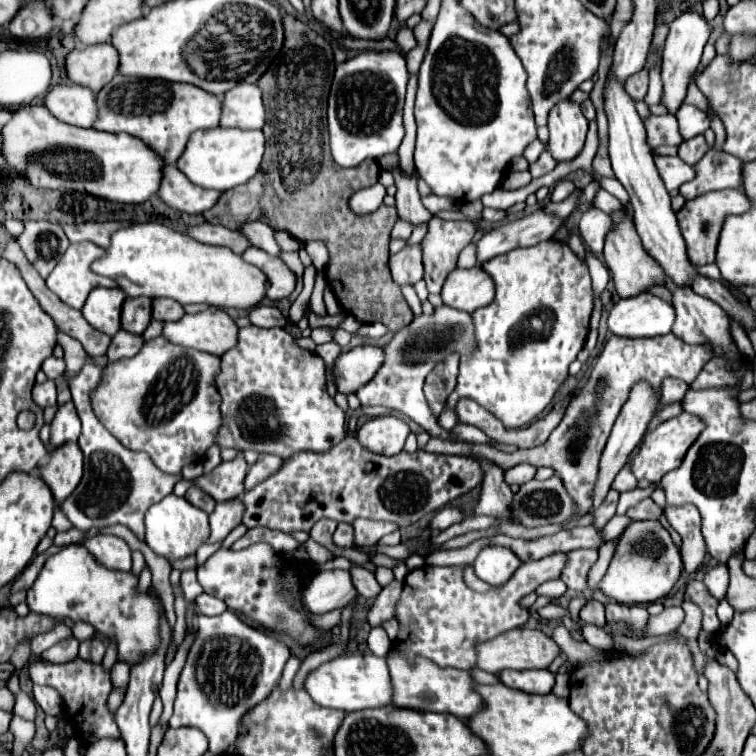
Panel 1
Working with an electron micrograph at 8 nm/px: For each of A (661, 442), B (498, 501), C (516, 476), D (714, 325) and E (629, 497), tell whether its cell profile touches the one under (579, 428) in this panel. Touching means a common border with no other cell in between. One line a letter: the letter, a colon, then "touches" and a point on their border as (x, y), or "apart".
A: apart
B: touches (494, 461)
C: touches (521, 463)
D: touches (694, 343)
E: apart

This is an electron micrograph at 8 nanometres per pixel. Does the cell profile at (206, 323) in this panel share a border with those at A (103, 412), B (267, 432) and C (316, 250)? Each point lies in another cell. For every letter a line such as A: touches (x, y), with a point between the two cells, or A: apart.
A: touches (189, 347)
B: touches (231, 347)
C: apart

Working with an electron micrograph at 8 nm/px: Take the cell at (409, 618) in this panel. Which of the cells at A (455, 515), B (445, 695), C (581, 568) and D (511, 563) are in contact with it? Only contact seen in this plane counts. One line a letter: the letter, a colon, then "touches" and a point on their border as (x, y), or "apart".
A: apart
B: touches (428, 661)
C: touches (563, 565)
D: touches (509, 579)

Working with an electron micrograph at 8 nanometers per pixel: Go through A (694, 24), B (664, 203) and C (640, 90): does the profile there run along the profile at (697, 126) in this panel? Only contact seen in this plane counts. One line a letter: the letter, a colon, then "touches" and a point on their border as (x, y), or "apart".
A: touches (679, 107)
B: apart
C: apart

